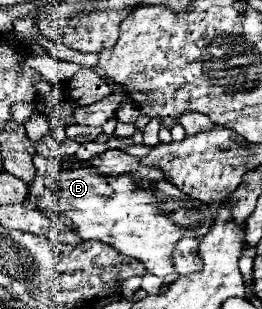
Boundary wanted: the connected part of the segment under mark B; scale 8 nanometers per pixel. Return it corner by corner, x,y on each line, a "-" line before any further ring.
36,154
34,156
34,168
36,176
32,184
28,186
28,204
40,210
54,210
64,214
72,224
80,238
84,240
100,240
104,244
110,244
118,252
132,256
140,260
148,272
154,276
166,276
174,272
172,266
172,250
176,240
182,236
204,236
212,226
212,208
202,202
194,202
190,196
180,192
174,184
168,180
160,180
158,184
152,184
144,188
144,184
136,184
132,176
96,176
96,168
88,168
88,162
78,160
76,156
68,158
46,158

